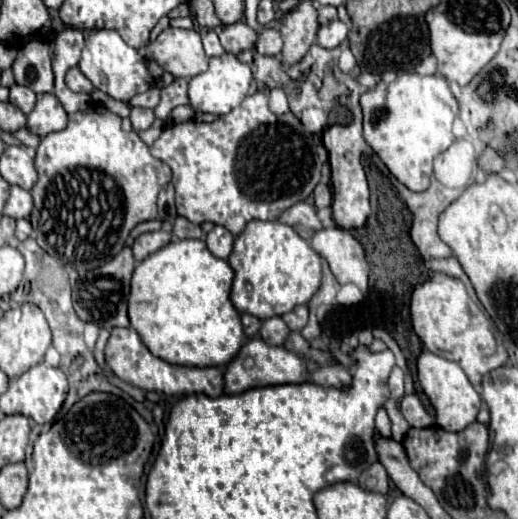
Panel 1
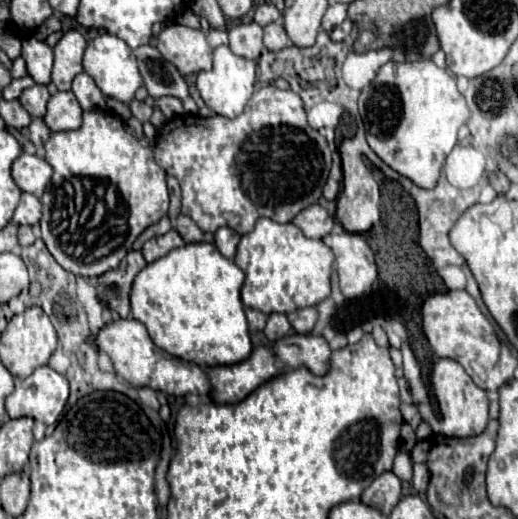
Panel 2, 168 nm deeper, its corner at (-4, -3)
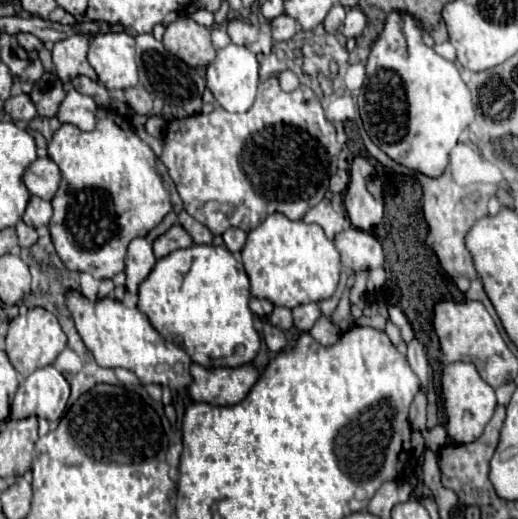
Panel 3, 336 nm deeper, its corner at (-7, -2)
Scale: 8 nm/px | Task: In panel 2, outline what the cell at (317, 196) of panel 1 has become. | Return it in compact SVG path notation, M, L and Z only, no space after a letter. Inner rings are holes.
M329 176L325 186L323 187L323 197L327 198L327 200L335 200L337 198L337 194L340 192L341 182L339 182L339 178L335 178L335 176Z

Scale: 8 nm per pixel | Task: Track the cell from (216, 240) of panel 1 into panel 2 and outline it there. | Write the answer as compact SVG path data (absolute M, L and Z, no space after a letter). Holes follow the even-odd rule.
M219 228L215 232L215 246L217 246L217 250L221 250L221 254L225 254L225 258L233 258L235 256L239 240L241 240L241 236L235 230Z

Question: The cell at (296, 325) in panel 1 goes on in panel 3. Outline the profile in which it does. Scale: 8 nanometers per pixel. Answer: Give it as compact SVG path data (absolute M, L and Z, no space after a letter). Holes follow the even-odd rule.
M306 303L306 305L298 305L292 309L292 315L294 315L294 327L300 329L300 331L310 331L312 325L318 321L318 317L322 315L320 313L320 307L318 303Z

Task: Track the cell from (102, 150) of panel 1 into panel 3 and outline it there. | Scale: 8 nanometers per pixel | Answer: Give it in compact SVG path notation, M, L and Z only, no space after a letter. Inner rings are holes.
M98 109L96 127L92 131L80 131L74 125L62 125L48 143L48 157L60 167L62 181L52 199L54 215L50 219L50 237L58 257L70 271L86 271L94 279L110 279L124 271L124 257L128 243L136 237L146 237L170 211L170 197L156 173L154 151L134 133L128 119L120 117L112 109Z

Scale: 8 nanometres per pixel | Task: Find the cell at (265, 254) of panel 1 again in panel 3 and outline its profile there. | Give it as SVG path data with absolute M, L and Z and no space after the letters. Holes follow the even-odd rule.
M282 213L268 215L256 229L248 233L248 241L240 253L242 265L250 277L250 293L258 299L268 299L278 307L296 307L302 303L324 301L332 297L340 279L340 253L334 243L324 235L318 225L306 225L304 221L290 221Z

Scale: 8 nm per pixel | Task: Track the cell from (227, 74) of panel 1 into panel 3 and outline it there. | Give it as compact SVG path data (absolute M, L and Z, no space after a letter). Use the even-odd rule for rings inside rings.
M226 45L218 49L216 59L208 65L206 87L212 91L214 99L230 113L244 113L252 107L258 87L258 61L256 55L240 45Z

